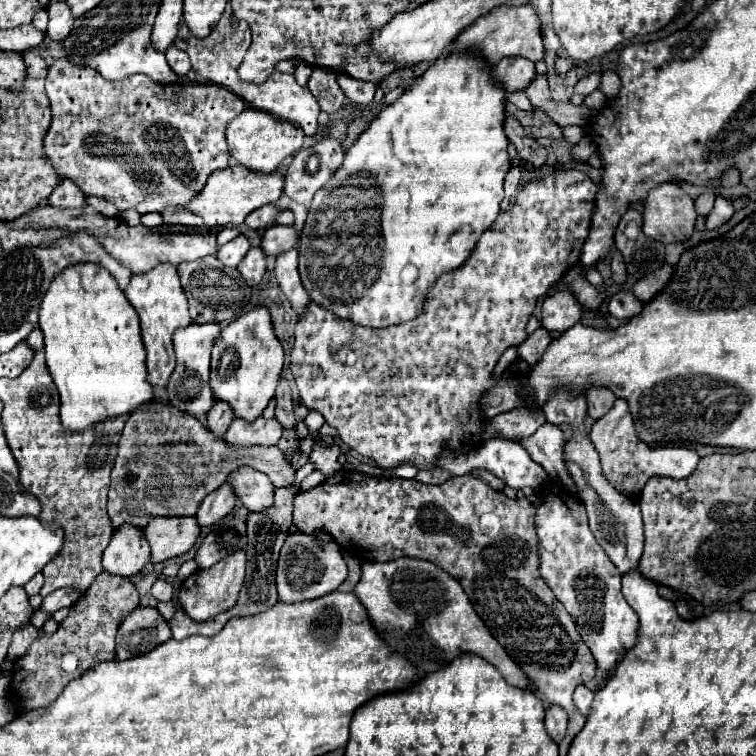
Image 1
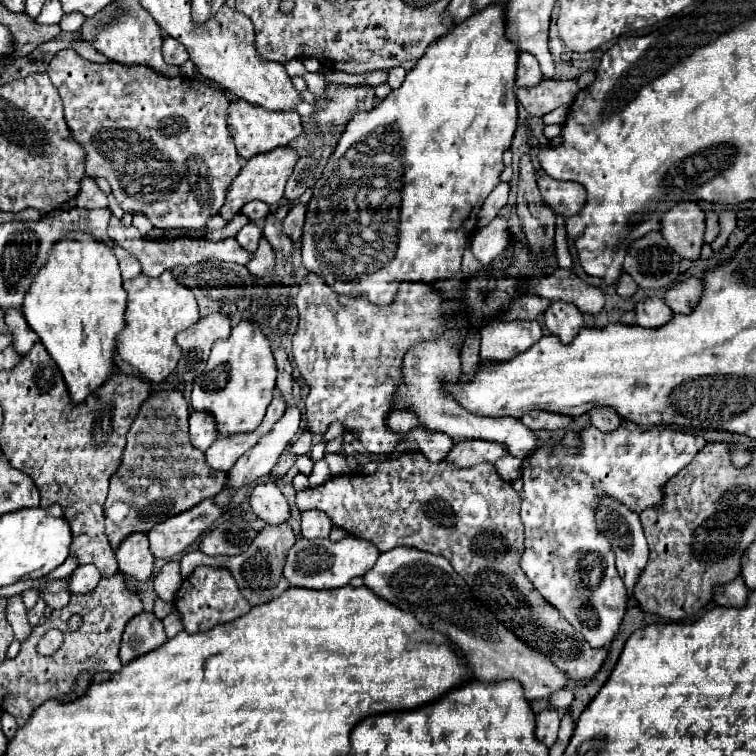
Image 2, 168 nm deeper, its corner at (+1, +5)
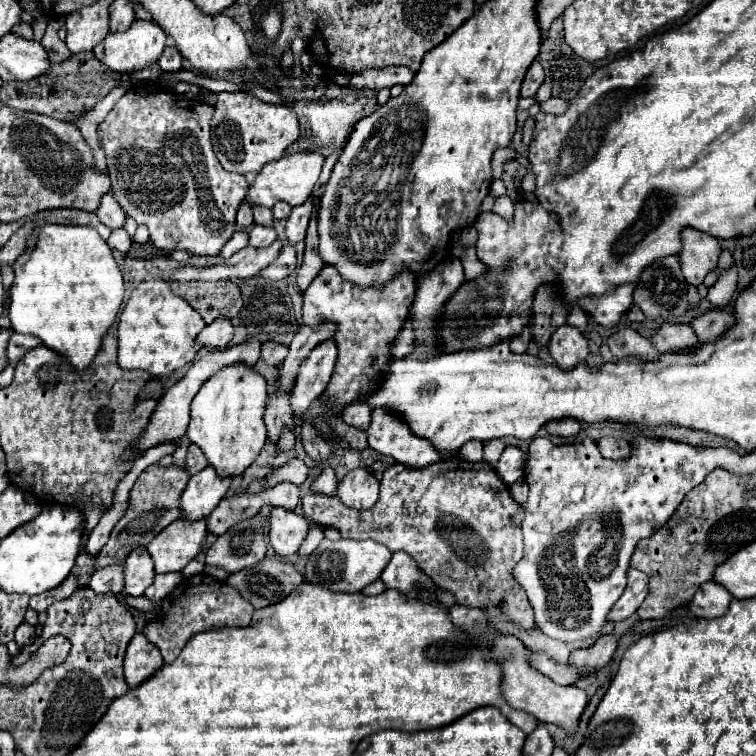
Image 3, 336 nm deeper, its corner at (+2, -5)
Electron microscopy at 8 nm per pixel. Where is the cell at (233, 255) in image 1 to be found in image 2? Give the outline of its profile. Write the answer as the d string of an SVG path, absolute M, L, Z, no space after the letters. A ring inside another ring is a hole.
M249 222L245 228L241 228L241 230L237 232L235 240L237 240L237 242L239 242L239 246L241 246L241 248L245 248L247 252L255 252L261 236L263 236L261 228L259 228L255 222Z

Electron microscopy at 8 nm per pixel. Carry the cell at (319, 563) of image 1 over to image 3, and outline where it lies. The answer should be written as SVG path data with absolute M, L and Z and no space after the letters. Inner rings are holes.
M328 540L322 542L306 560L306 580L326 586L332 592L362 592L368 584L376 582L390 562L392 552L372 540Z

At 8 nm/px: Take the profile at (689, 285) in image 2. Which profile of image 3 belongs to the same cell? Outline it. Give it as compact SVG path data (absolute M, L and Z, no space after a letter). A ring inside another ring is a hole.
M714 310L696 318L692 322L692 328L696 330L696 336L700 338L700 342L716 342L716 338L722 336L734 324L736 324L736 318L732 314L728 314L726 310Z

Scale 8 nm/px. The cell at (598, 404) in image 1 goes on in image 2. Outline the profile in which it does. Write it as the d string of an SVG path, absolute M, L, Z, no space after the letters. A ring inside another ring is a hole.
M593 408L589 412L589 420L601 430L613 430L619 426L621 418L617 416L617 412L613 412L613 408Z

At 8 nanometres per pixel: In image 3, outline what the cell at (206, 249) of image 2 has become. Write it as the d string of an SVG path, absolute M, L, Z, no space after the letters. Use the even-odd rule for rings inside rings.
M276 240L266 248L244 248L240 252L236 252L232 258L226 260L226 264L220 266L212 266L212 268L192 268L192 266L184 266L180 270L174 272L172 280L178 282L190 282L190 280L234 280L234 278L252 278L256 276L262 268L270 266L272 260L278 258L280 250L282 250L282 242Z

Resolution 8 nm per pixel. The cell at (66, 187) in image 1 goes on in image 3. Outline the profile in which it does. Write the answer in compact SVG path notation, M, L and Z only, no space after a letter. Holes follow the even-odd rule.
M106 194L104 198L102 198L102 204L100 204L100 208L98 208L98 218L100 218L100 222L102 224L106 224L108 228L122 228L124 224L126 224L126 214L124 214L124 210L120 208L120 204L114 200L114 196L112 194Z

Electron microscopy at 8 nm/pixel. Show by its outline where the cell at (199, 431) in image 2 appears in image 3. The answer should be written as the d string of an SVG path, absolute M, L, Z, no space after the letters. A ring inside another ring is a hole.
M188 446L188 454L186 454L186 468L188 468L188 476L196 476L200 470L204 470L208 466L208 460L204 458L202 450L198 446Z

